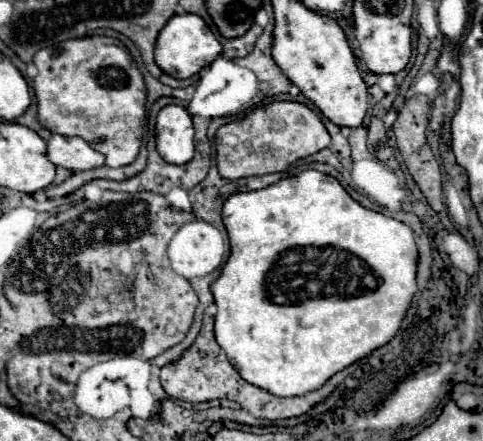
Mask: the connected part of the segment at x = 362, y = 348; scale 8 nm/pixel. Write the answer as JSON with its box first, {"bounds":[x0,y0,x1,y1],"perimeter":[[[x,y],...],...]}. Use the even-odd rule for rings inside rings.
{"bounds":[211,171,417,397],"perimeter":[[[303,171],[295,179],[281,179],[269,187],[257,189],[257,191],[247,191],[247,193],[233,193],[225,203],[223,203],[223,223],[229,233],[229,245],[231,245],[231,255],[219,275],[219,279],[211,285],[215,305],[217,305],[217,315],[215,315],[215,339],[225,351],[227,359],[239,375],[253,383],[259,385],[261,389],[267,389],[273,395],[279,397],[293,397],[293,395],[303,395],[309,393],[311,389],[319,389],[323,381],[327,381],[331,375],[337,371],[345,369],[347,365],[363,359],[377,347],[389,343],[393,335],[397,333],[401,319],[405,317],[405,311],[417,291],[415,283],[415,273],[417,273],[417,245],[413,239],[413,231],[391,217],[385,217],[383,213],[365,209],[359,205],[343,187],[341,183],[331,177],[323,175],[319,171]]]}

